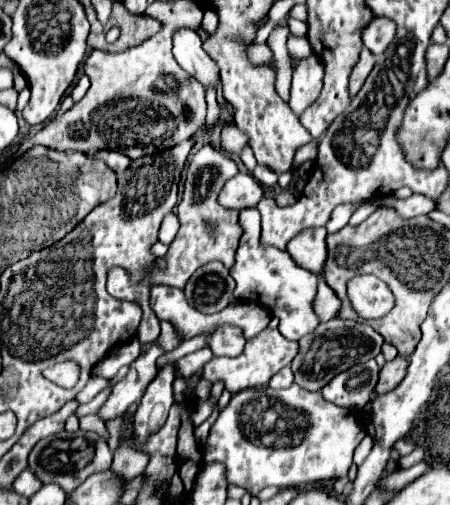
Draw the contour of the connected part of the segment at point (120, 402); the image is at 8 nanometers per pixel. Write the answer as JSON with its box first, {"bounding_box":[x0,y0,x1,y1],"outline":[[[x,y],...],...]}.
{"bounding_box":[98,344,166,420],"outline":[[[158,344],[148,346],[148,350],[144,350],[144,354],[140,354],[130,364],[128,374],[112,388],[112,394],[108,402],[102,406],[102,410],[98,412],[98,416],[102,420],[114,418],[116,414],[122,414],[132,402],[140,402],[148,384],[156,378],[156,372],[158,372],[156,364],[158,364],[158,358],[164,354],[166,350],[162,350],[162,346]]]}

